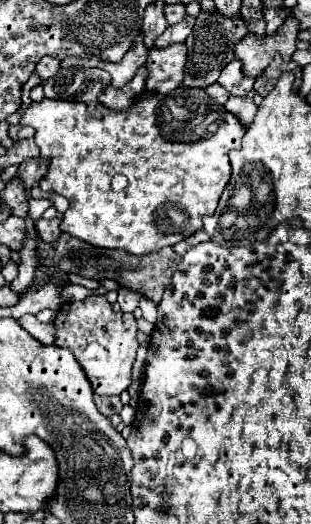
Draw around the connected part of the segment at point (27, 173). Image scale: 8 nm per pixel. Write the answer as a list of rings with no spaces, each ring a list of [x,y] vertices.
[[[33,157],[31,161],[23,161],[17,171],[17,175],[27,187],[33,187],[37,181],[41,181],[45,173],[47,173],[47,161],[43,157]]]

